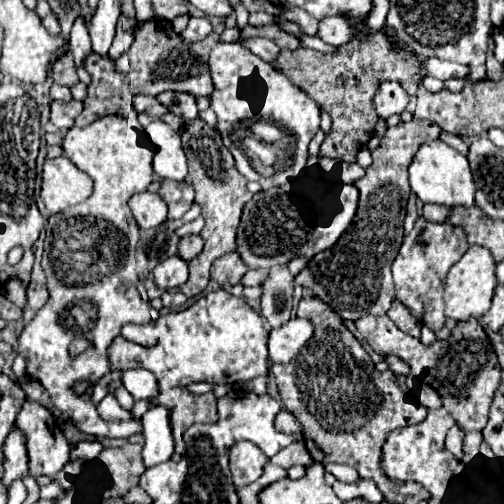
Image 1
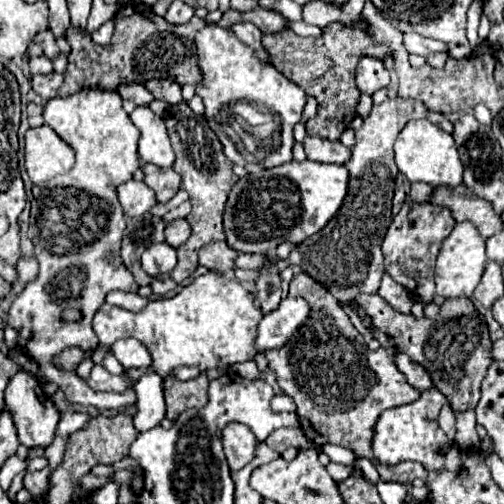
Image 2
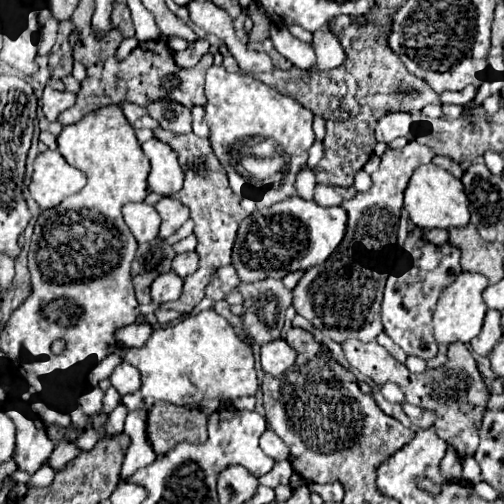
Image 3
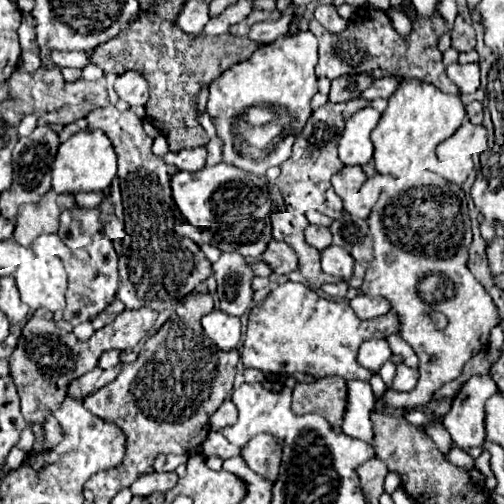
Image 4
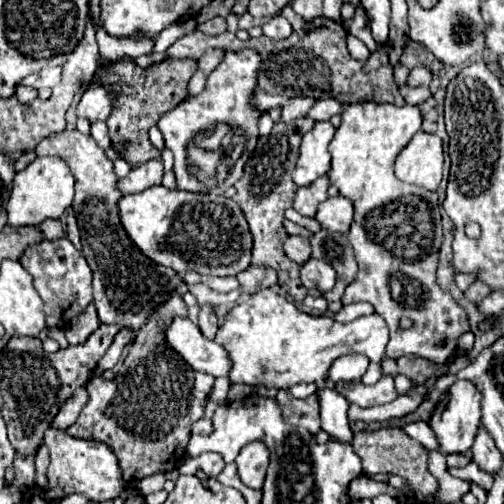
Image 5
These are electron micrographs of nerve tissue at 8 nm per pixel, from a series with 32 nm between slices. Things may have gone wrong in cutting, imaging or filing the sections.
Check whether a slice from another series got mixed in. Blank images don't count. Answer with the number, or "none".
none

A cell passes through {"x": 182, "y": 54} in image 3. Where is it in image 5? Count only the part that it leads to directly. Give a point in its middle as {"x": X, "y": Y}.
{"x": 277, "y": 29}

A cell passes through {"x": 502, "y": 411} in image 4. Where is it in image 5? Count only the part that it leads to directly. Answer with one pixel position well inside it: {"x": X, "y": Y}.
{"x": 484, "y": 453}

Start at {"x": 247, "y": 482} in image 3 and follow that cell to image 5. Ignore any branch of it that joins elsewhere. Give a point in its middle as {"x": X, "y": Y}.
{"x": 252, "y": 460}

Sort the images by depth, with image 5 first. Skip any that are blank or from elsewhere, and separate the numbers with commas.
5, 2, 1, 4, 3

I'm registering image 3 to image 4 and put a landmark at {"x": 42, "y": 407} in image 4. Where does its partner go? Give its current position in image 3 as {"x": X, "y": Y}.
{"x": 455, "y": 440}

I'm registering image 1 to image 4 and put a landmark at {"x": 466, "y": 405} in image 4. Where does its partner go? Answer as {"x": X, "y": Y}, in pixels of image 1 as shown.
{"x": 48, "y": 435}

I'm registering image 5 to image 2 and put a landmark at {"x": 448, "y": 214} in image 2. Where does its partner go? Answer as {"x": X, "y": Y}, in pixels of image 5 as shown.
{"x": 25, "y": 251}

